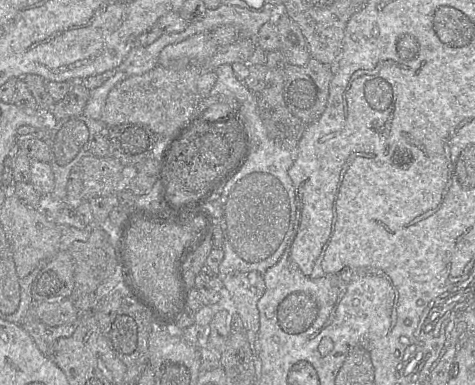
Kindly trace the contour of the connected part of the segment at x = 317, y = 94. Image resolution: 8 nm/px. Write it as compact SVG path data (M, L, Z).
M311 57L303 66L287 64L284 71L283 96L287 108L306 126L315 122L327 105L333 66Z

